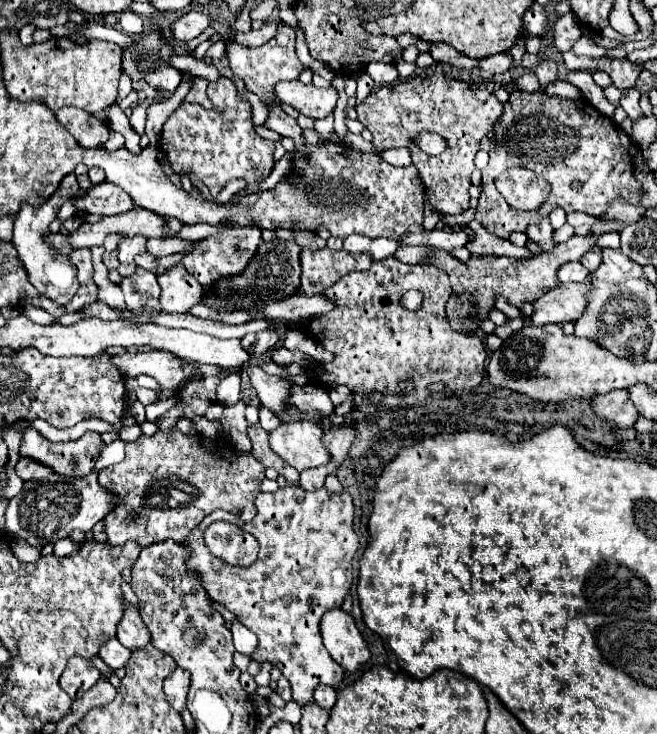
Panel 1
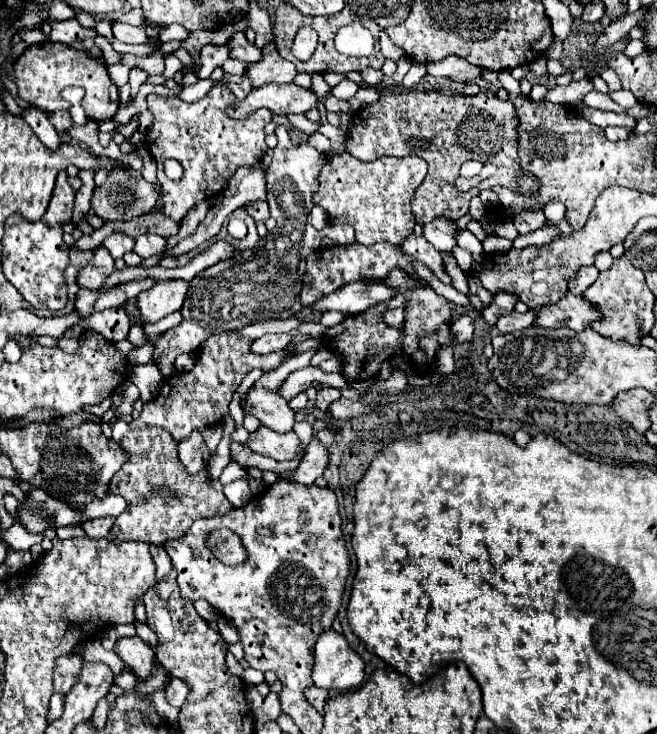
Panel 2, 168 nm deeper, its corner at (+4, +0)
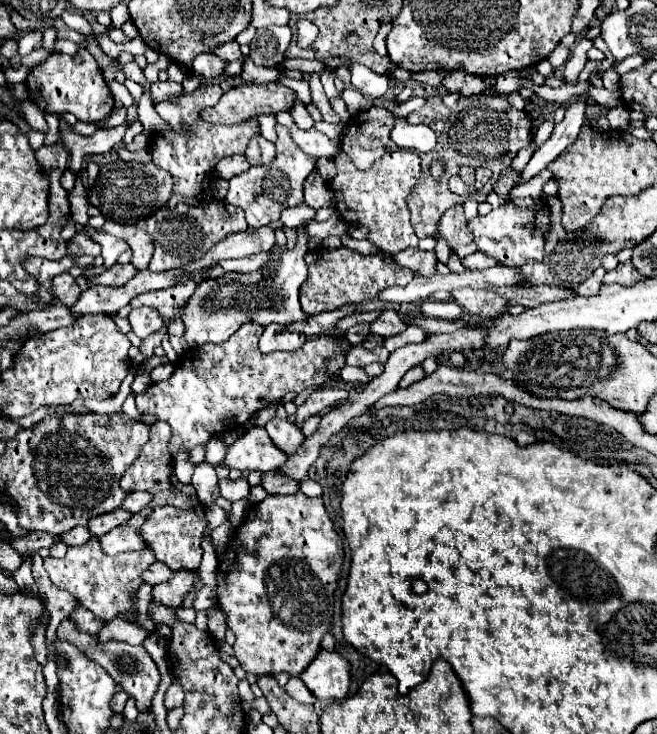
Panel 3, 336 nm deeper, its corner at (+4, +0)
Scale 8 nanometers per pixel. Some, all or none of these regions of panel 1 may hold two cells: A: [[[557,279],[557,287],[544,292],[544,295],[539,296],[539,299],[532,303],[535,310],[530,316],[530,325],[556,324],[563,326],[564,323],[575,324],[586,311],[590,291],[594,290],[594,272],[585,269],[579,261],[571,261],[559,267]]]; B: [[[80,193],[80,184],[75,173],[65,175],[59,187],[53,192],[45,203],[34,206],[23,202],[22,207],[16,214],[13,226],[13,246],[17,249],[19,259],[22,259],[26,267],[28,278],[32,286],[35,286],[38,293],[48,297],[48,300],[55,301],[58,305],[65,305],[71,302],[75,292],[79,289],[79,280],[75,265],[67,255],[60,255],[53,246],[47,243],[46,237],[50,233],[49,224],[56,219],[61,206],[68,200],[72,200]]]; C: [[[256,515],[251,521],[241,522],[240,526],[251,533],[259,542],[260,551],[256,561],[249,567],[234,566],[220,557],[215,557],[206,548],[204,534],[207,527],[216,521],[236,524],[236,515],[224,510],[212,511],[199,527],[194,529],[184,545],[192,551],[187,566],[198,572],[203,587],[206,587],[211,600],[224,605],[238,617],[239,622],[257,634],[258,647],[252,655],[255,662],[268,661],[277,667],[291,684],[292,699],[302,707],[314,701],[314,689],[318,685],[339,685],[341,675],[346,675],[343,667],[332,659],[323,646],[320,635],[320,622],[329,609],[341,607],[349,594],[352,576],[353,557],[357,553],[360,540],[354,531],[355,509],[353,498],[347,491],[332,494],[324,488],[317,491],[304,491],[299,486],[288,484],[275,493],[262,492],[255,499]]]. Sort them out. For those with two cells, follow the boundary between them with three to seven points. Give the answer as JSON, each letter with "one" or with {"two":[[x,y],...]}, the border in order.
{"A":{"two":[[590,272],[582,280],[558,284]]},"B":"one","C":"one"}

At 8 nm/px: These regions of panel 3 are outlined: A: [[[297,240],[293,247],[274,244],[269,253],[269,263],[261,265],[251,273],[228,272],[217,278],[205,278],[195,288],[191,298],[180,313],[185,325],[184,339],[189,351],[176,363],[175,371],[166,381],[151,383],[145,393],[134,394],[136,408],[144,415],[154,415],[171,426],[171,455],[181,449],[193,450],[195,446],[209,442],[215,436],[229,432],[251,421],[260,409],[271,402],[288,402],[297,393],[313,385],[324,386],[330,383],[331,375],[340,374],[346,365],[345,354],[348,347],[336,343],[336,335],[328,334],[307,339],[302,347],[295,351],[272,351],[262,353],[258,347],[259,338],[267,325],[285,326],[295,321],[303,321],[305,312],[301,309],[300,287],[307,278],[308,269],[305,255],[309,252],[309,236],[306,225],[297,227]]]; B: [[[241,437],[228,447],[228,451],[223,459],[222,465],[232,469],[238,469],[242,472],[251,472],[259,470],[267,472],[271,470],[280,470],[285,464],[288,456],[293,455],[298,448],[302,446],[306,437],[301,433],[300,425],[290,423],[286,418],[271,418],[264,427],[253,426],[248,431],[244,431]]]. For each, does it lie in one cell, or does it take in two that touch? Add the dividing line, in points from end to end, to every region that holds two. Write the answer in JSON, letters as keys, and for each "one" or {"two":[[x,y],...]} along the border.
{"A":{"two":[[264,327],[256,322],[245,322],[221,343],[206,342],[190,348]]},"B":{"two":[[264,427],[270,439],[288,455]]}}

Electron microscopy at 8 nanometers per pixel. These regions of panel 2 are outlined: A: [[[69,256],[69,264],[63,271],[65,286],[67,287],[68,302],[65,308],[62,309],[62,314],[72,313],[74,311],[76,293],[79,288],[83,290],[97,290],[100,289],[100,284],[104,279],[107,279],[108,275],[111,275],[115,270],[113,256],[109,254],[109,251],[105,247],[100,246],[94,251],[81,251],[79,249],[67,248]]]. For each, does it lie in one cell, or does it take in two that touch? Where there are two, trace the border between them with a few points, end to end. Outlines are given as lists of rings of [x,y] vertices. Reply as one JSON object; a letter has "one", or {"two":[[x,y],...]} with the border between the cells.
{"A":{"two":[[93,251],[89,261],[75,276],[75,283],[79,287]]}}

